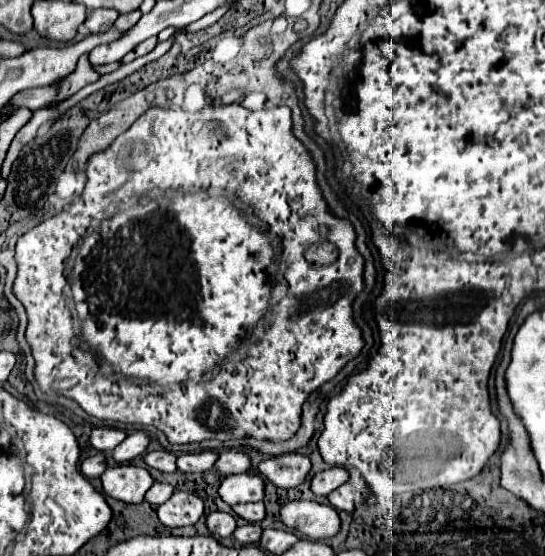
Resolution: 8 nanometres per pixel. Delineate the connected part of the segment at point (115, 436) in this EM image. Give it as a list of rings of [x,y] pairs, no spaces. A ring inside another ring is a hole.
[[[97,427],[91,431],[91,445],[99,451],[113,451],[123,439],[127,437],[125,431],[121,429],[109,429],[109,427]]]

